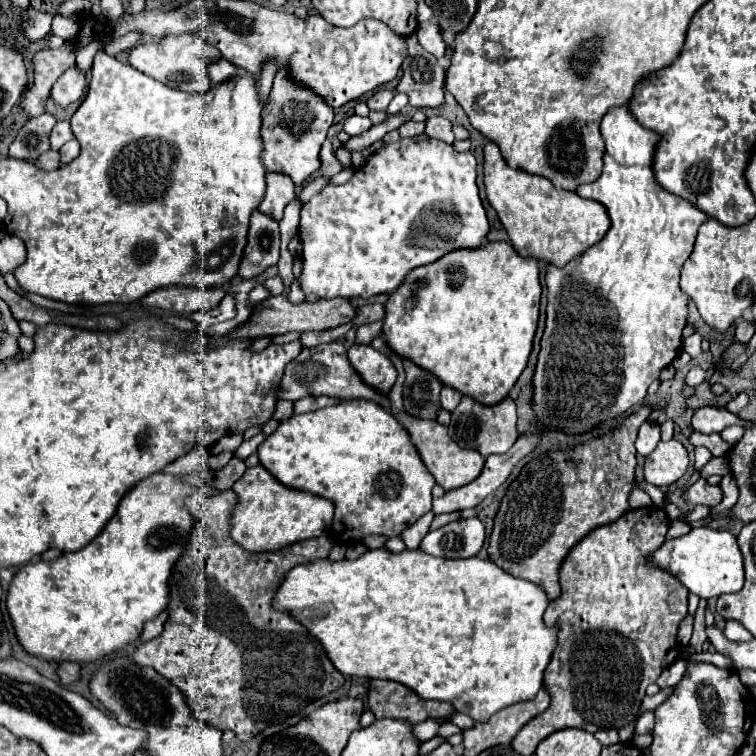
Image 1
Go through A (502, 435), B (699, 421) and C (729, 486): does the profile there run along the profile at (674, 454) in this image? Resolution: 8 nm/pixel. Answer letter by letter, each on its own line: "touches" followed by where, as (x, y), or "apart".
A: apart
B: apart
C: apart

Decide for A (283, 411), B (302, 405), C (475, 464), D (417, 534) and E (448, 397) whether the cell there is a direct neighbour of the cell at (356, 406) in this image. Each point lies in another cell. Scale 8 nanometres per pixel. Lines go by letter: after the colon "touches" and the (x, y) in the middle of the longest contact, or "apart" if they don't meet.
A: touches (287, 419)
B: touches (318, 408)
C: touches (414, 446)
D: touches (415, 521)
E: apart

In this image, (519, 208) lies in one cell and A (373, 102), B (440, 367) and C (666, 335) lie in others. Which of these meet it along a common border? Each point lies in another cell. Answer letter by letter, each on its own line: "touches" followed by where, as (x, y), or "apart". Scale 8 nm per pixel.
A: apart
B: touches (521, 255)
C: touches (597, 241)

